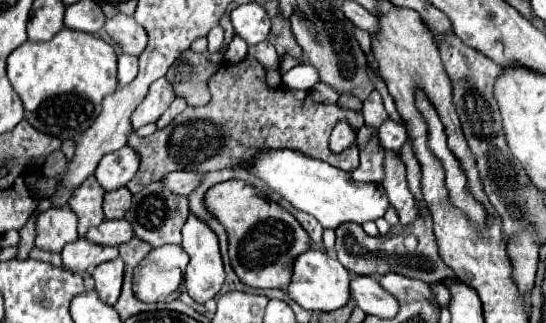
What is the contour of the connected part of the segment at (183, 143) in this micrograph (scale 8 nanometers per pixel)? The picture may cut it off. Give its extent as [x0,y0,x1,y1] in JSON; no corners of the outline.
[127,55,363,193]

